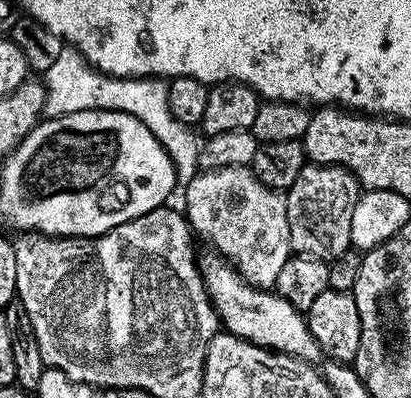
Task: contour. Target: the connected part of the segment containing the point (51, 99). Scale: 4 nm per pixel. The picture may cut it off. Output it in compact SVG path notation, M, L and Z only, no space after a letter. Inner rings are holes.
M64 47L60 57L49 66L45 75L45 88L47 94L43 112L47 117L64 117L86 109L121 111L125 115L133 115L133 119L145 123L145 127L153 131L153 139L165 147L175 168L175 180L180 186L188 185L195 174L200 172L200 134L192 126L181 123L181 119L174 118L173 111L169 111L166 80L157 77L111 77L87 64L86 59L75 49Z

